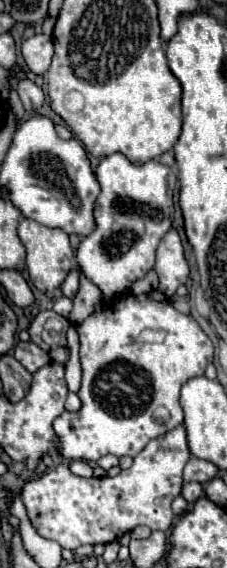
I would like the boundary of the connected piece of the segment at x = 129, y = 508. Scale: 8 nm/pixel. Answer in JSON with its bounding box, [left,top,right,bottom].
[21,425,191,549]

